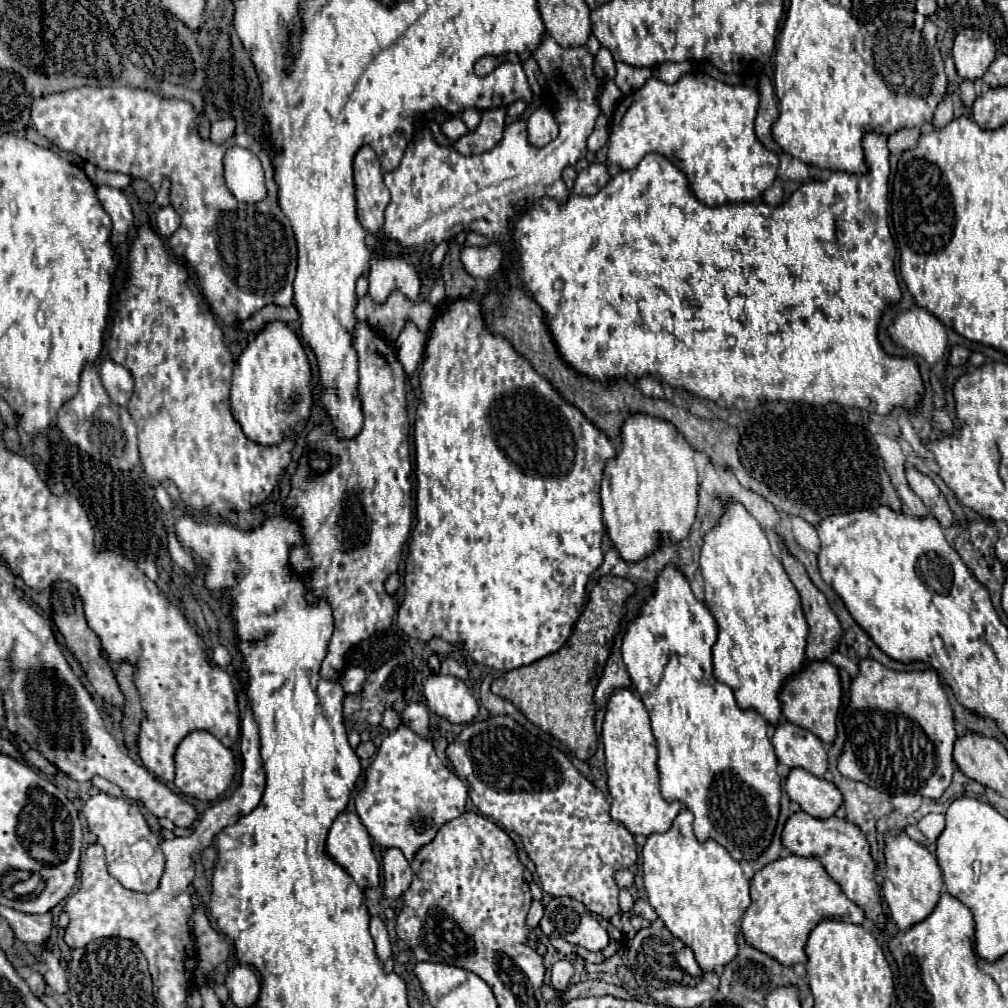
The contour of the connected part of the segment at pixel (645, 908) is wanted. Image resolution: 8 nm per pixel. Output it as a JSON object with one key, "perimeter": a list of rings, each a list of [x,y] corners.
{"perimeter":[[[636,900],[636,904],[634,904],[634,910],[632,910],[634,914],[638,914],[638,916],[642,916],[642,918],[646,918],[648,922],[656,922],[658,920],[658,916],[656,916],[656,912],[654,912],[654,908],[646,902],[646,900]]]}

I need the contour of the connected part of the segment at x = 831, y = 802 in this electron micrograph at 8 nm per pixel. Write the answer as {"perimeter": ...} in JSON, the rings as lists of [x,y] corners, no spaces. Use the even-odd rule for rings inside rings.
{"perimeter":[[[794,768],[790,772],[784,790],[802,812],[814,818],[832,818],[842,806],[842,794],[832,782],[820,780],[802,768]]]}

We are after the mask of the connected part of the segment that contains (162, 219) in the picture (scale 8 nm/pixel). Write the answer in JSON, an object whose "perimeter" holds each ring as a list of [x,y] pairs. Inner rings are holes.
{"perimeter":[[[166,206],[166,208],[160,208],[158,212],[158,230],[162,236],[172,236],[180,226],[180,216],[174,212],[172,206]]]}

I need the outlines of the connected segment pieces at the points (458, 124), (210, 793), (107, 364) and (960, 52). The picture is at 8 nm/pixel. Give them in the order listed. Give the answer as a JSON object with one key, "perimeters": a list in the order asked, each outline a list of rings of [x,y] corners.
{"perimeters":[[[[450,118],[448,122],[444,122],[442,124],[442,132],[454,142],[454,140],[458,140],[458,138],[462,138],[462,136],[466,136],[466,134],[470,134],[470,130],[464,126],[464,122],[460,120],[460,118]]],[[[210,732],[188,734],[176,750],[176,780],[174,780],[174,784],[186,796],[198,798],[202,802],[218,800],[230,788],[234,774],[236,774],[236,764],[234,764],[232,750],[226,748]]],[[[104,360],[100,366],[100,380],[114,404],[118,406],[128,404],[134,390],[134,380],[132,380],[132,374],[124,366],[112,360]]],[[[972,28],[960,30],[954,38],[952,58],[956,64],[956,72],[962,80],[978,80],[984,76],[986,68],[994,60],[994,42],[988,34],[980,34]]]]}

